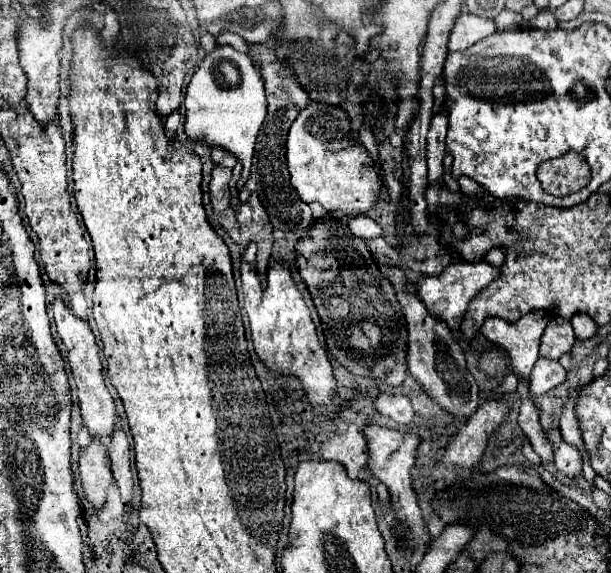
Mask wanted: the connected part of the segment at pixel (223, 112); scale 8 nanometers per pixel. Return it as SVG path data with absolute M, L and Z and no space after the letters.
M230 45L216 47L194 71L186 89L184 105L184 131L188 141L202 141L208 147L222 147L224 151L232 153L242 163L242 177L238 181L238 191L242 191L251 174L258 131L268 113L264 83L258 69L252 65L252 59L246 53L232 49Z

